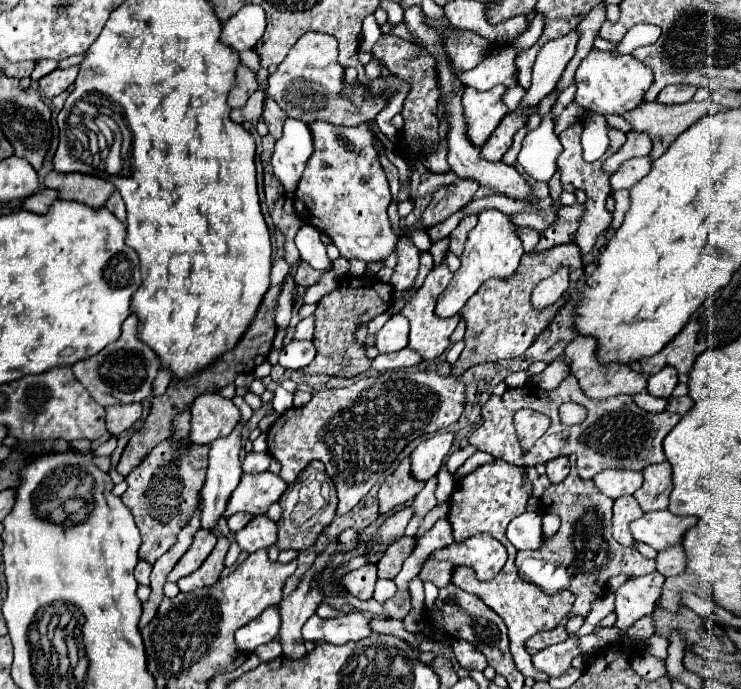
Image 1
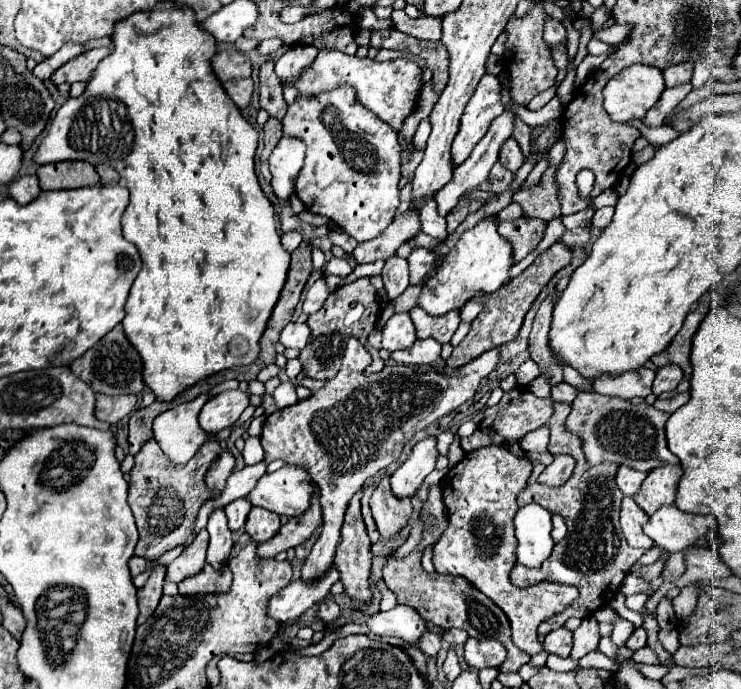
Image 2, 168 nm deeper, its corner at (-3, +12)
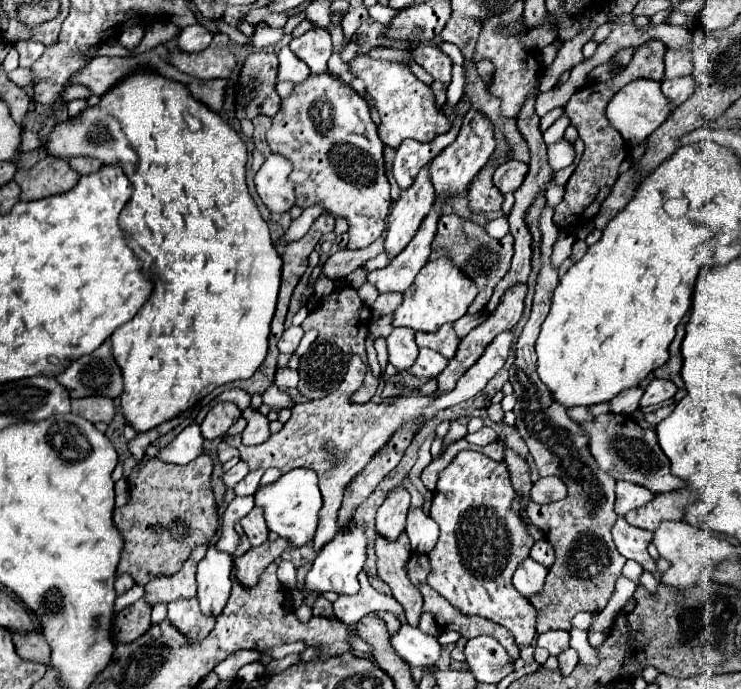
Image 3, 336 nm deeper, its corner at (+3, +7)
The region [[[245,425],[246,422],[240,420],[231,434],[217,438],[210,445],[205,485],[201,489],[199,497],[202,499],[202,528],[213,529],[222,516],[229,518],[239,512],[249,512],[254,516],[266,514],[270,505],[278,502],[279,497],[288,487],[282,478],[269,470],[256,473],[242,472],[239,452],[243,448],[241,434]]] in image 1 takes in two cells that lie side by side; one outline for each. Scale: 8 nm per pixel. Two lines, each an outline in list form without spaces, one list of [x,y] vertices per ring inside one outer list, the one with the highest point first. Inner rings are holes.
[[[240,420],[235,429],[228,434],[228,436],[222,436],[213,441],[210,445],[210,451],[208,455],[208,467],[206,470],[206,480],[203,489],[200,491],[200,499],[202,499],[202,513],[201,513],[201,527],[205,529],[213,529],[217,522],[222,517],[227,500],[233,492],[234,488],[240,482],[242,475],[242,462],[240,459],[241,449],[243,448],[242,443],[242,432],[245,428],[246,422]]]
[[[269,470],[242,472],[240,482],[229,496],[222,516],[229,518],[239,512],[249,512],[254,516],[266,514],[270,505],[279,501],[287,487],[282,478]]]

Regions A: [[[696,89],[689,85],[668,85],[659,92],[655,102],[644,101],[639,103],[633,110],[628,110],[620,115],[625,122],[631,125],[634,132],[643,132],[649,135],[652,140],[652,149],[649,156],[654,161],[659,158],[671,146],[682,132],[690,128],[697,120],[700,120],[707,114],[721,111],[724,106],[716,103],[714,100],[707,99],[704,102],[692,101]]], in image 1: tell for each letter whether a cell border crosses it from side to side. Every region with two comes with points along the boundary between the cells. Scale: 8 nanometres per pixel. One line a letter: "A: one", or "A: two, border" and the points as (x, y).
A: two, border (656, 101), (665, 104), (691, 101)

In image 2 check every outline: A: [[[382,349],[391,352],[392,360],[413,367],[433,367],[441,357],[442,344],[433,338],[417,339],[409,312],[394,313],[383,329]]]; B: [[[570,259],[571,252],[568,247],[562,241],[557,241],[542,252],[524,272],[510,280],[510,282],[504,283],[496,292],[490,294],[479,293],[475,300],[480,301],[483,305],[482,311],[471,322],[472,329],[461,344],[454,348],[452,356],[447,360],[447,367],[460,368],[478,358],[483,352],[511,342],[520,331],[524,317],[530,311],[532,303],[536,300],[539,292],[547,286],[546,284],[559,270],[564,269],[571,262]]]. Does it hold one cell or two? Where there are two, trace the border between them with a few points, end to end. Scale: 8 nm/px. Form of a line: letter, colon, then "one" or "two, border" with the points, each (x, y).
A: two, border (417, 339), (410, 348), (391, 352)
B: one

